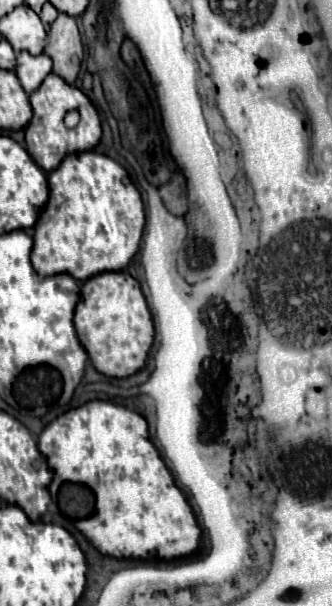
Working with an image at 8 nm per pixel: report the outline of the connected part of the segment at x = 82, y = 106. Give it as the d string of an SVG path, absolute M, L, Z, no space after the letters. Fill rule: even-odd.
M50 73L42 81L42 85L30 95L30 105L34 109L34 117L30 119L30 123L26 127L26 149L46 173L56 169L58 163L66 155L78 153L78 151L90 151L100 141L102 129L100 129L100 117L98 117L94 105L78 87L68 85L62 77ZM72 109L80 113L80 123L78 123L78 127L68 129L64 125L64 113L68 113Z

